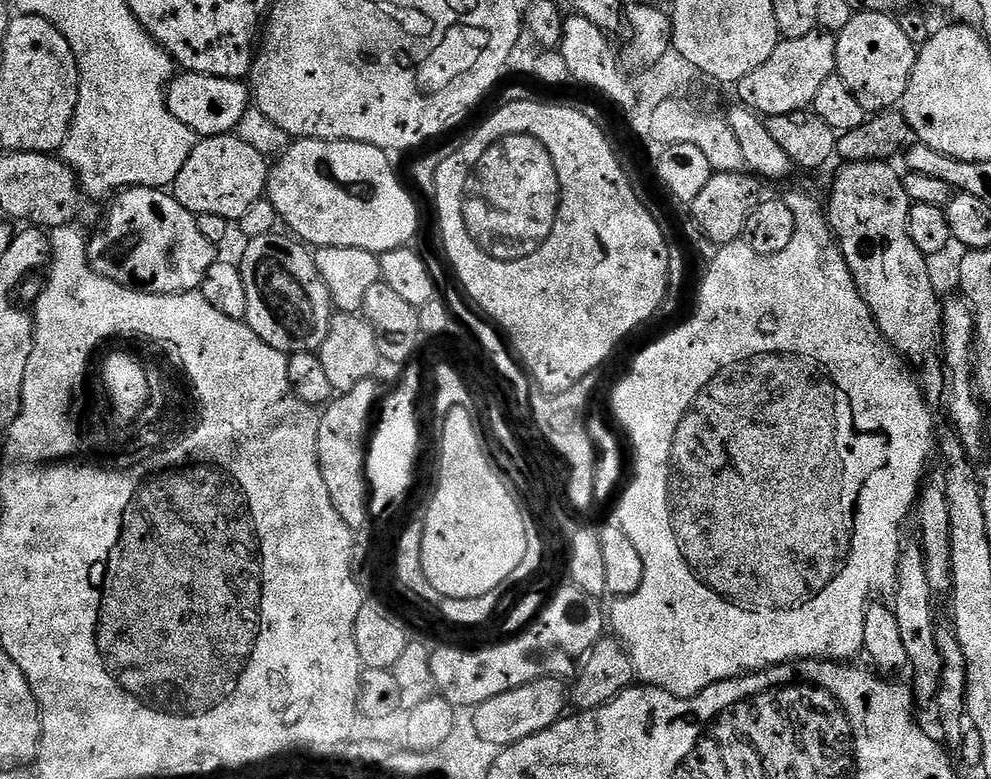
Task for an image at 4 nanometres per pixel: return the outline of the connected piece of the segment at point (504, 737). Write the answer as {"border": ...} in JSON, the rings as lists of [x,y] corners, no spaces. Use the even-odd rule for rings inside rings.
{"border":[[[548,679],[531,680],[529,684],[506,690],[506,694],[498,694],[490,698],[490,702],[479,704],[471,713],[470,728],[475,737],[503,750],[512,744],[522,742],[522,738],[530,738],[556,723],[566,712],[566,688],[558,681]]]}

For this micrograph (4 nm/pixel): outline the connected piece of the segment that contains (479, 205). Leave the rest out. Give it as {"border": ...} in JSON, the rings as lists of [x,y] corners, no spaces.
{"border":[[[508,132],[492,140],[468,168],[460,192],[460,220],[474,246],[494,262],[516,264],[548,246],[548,146],[532,132]]]}

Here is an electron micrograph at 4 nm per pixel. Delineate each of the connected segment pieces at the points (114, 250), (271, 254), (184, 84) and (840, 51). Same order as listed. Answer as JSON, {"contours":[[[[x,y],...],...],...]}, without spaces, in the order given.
{"contours":[[[[126,188],[112,202],[104,229],[86,244],[90,266],[99,276],[118,282],[123,288],[139,288],[150,294],[194,292],[203,285],[206,270],[218,259],[218,248],[198,230],[196,213],[183,208],[171,191],[158,188]]],[[[288,234],[280,235],[251,237],[244,248],[244,257],[239,257],[242,282],[246,282],[246,322],[262,342],[274,346],[279,352],[316,352],[322,342],[326,342],[326,334],[330,330],[334,315],[332,299],[326,290],[326,282],[322,282],[316,269],[315,255],[299,239]]],[[[181,71],[173,75],[167,94],[168,112],[200,138],[235,133],[238,122],[242,122],[250,107],[250,88],[244,80],[218,78],[197,72]]],[[[856,12],[842,30],[836,36],[836,70],[835,75],[850,86],[850,94],[858,98],[858,106],[866,114],[877,114],[895,109],[901,103],[906,94],[906,86],[910,82],[910,74],[914,70],[916,61],[917,45],[906,38],[899,19],[887,12]]]]}

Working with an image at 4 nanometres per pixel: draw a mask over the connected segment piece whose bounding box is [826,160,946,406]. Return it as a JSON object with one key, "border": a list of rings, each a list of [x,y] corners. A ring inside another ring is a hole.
{"border":[[[883,160],[854,161],[845,163],[832,184],[832,193],[826,200],[828,225],[840,246],[840,252],[848,264],[856,289],[862,294],[870,314],[880,327],[880,333],[890,341],[892,347],[913,365],[920,364],[918,383],[929,405],[943,401],[946,396],[946,369],[938,359],[942,348],[942,300],[936,297],[932,285],[932,272],[928,269],[929,257],[924,256],[914,246],[908,233],[908,219],[912,209],[912,199],[906,194],[901,173],[891,168],[891,163]]]}

